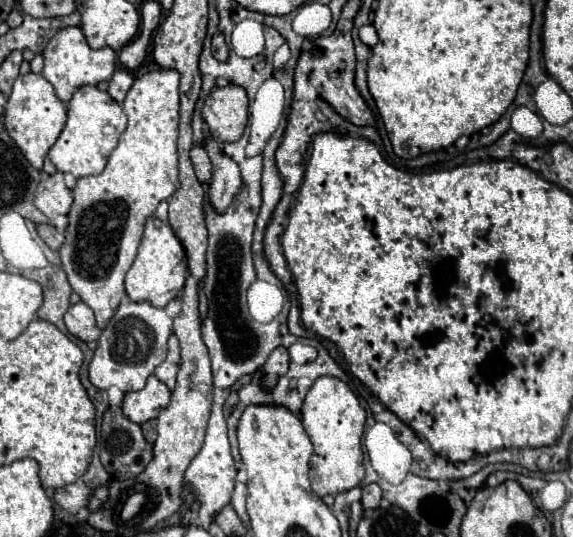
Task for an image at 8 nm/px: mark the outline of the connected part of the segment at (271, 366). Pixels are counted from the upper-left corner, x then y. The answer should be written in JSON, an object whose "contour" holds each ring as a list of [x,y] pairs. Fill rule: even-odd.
{"contour":[[[275,348],[271,352],[271,356],[267,358],[267,362],[263,364],[263,372],[265,372],[265,388],[273,386],[273,378],[285,374],[289,368],[289,352],[287,348]]]}

